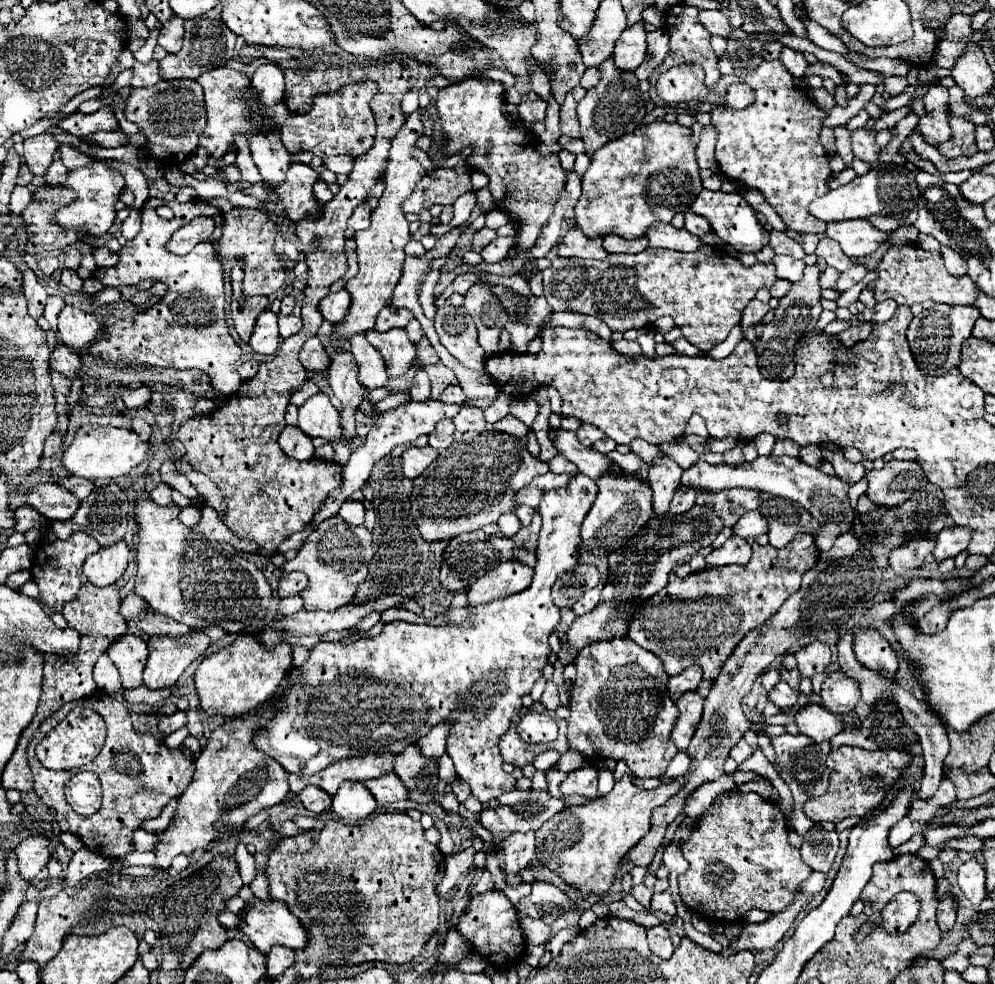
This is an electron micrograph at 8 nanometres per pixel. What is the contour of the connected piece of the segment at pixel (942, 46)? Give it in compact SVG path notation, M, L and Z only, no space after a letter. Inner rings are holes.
M941 40L935 48L935 54L933 54L933 64L939 66L939 68L951 68L957 60L957 56L963 52L963 42L949 42L949 40Z

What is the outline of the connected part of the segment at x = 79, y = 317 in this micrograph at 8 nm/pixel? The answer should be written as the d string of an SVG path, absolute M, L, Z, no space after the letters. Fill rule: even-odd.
M63 306L63 310L57 316L57 332L63 344L73 348L73 352L77 352L79 356L95 340L99 328L101 326L95 314L83 312L75 306Z

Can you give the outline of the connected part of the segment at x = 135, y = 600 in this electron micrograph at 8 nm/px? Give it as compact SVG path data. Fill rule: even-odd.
M129 592L129 594L121 600L119 612L121 612L121 616L129 622L129 620L141 618L143 612L145 612L145 608L147 608L147 602L145 602L141 596L137 596L135 592Z

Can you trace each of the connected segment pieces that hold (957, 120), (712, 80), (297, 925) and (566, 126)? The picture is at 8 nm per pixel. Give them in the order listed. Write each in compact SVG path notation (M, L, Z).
M953 112L947 114L947 122L953 130L951 138L943 144L939 144L939 152L945 156L945 158L959 158L959 156L973 156L977 154L977 144L975 144L975 138L973 138L973 132L975 132L975 124L963 116L955 116Z
M675 4L673 8L667 10L667 20L665 20L665 30L669 34L669 54L665 56L665 60L657 66L657 70L669 70L673 66L679 64L697 64L705 70L705 86L713 88L717 84L717 80L721 78L719 72L719 64L717 64L717 56L709 44L711 34L705 30L705 26L699 22L697 18L699 8L695 6L685 6L685 4Z
M255 900L253 904L249 904L245 908L245 914L243 914L241 922L239 922L239 928L255 944L255 948L259 952L263 952L263 954L269 954L273 946L285 946L285 948L291 948L291 950L303 950L309 944L307 928L281 902L269 902L269 904L265 904L261 900Z
M581 86L573 88L573 90L567 94L565 102L561 104L561 132L563 132L565 136L569 136L569 138L581 138L575 108L577 108L579 100L583 98L583 92L585 92L585 90L583 90Z

